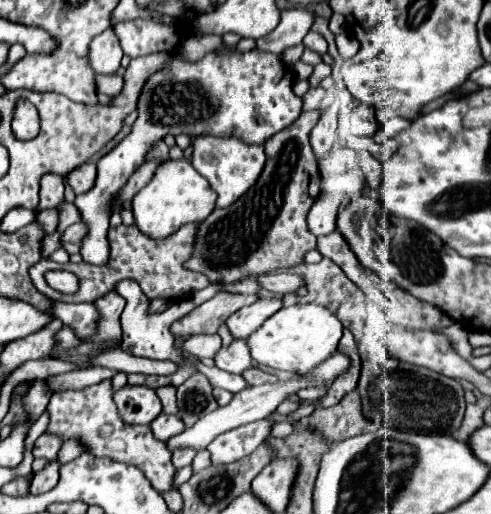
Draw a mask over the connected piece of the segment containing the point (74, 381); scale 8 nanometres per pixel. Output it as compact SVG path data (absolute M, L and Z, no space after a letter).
M86 368L84 372L66 372L50 378L50 386L54 390L72 390L72 388L80 390L92 384L100 384L100 380L110 380L114 376L116 372L108 368Z

